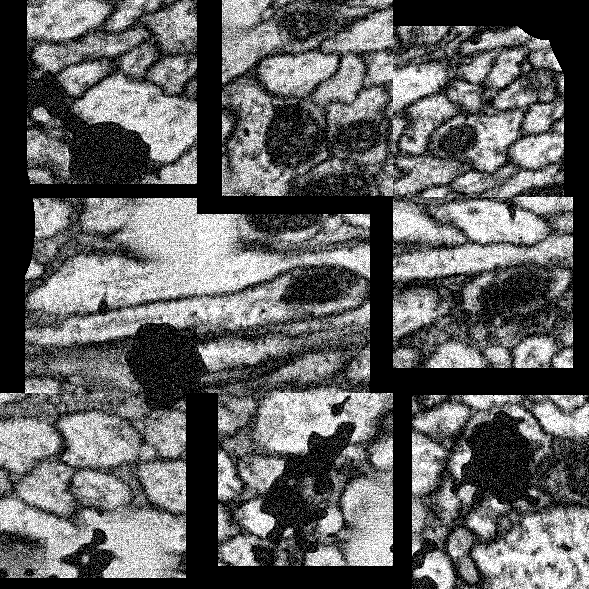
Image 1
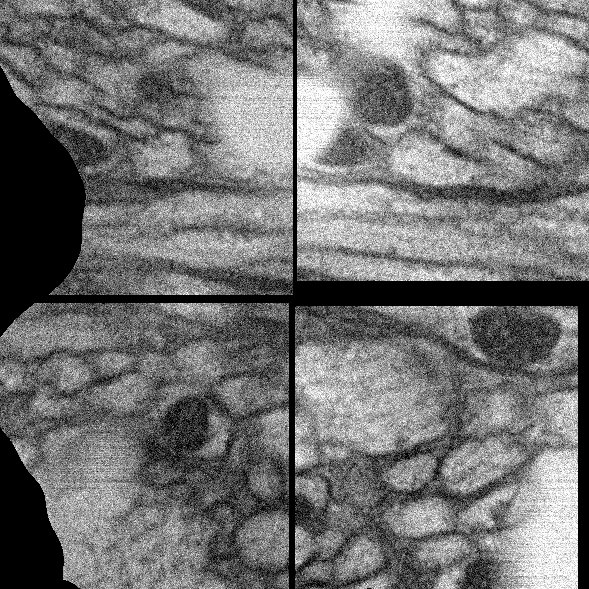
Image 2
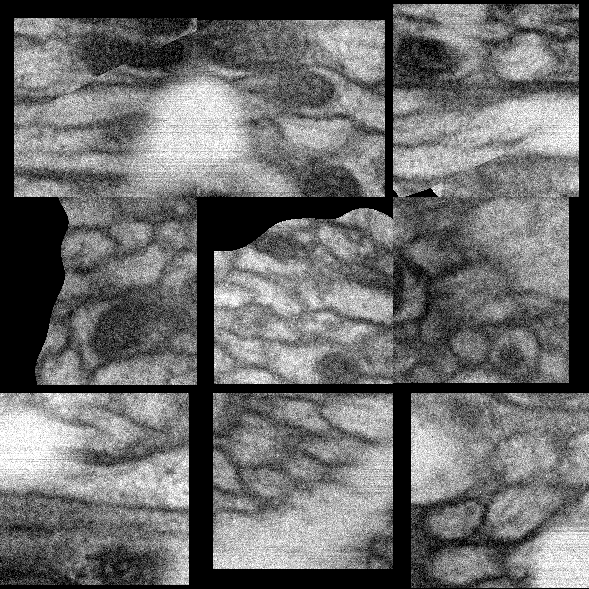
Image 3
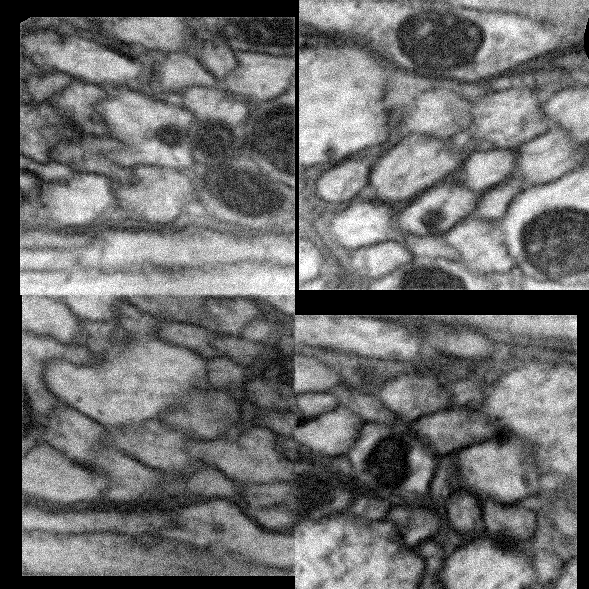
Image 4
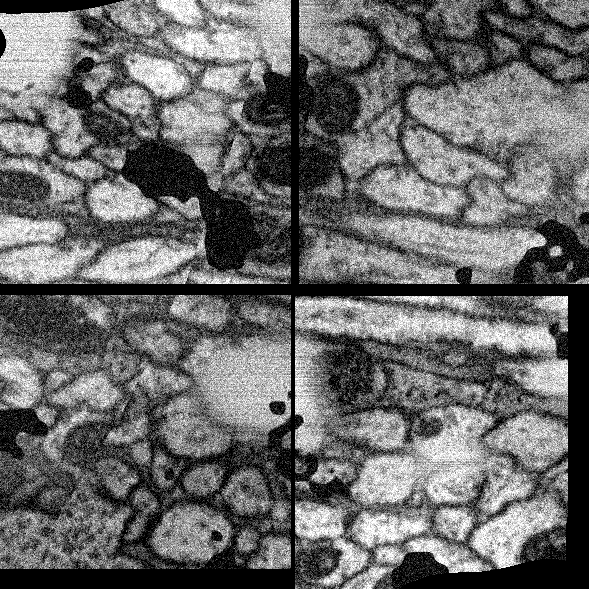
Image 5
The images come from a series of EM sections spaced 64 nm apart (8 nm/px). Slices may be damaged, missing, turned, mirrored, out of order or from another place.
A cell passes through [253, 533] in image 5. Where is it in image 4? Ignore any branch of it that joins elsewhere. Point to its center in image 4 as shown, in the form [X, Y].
[550, 566]

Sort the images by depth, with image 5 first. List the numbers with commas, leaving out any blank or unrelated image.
5, 1, 3, 2, 4

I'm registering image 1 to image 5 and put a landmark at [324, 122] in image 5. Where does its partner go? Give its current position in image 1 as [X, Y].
[300, 154]

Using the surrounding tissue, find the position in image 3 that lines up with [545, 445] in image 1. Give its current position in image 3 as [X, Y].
[157, 293]

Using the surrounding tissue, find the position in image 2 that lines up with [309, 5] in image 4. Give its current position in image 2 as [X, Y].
[400, 270]

